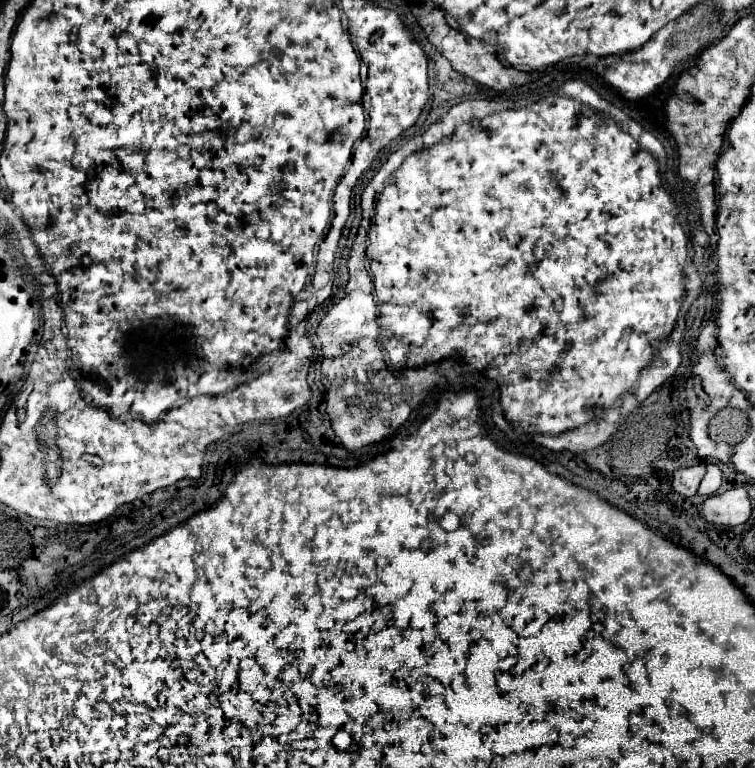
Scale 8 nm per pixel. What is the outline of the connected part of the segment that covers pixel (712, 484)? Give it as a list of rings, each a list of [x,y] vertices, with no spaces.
[[[709,463],[709,465],[707,465],[707,473],[705,473],[705,477],[703,477],[701,485],[699,485],[699,495],[709,497],[709,495],[713,495],[719,487],[721,487],[721,469],[719,469],[717,465]]]

